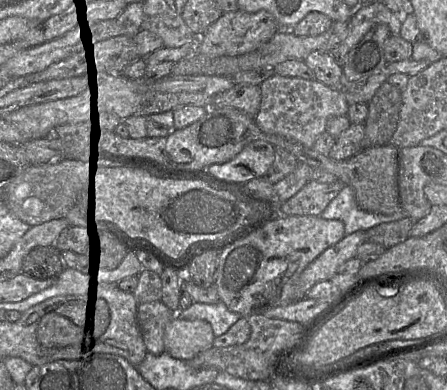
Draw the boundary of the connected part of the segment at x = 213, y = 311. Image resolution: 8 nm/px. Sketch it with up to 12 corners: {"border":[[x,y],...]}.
{"border":[[222,301],[195,302],[176,315],[207,321],[215,337],[226,333],[242,317]]}

